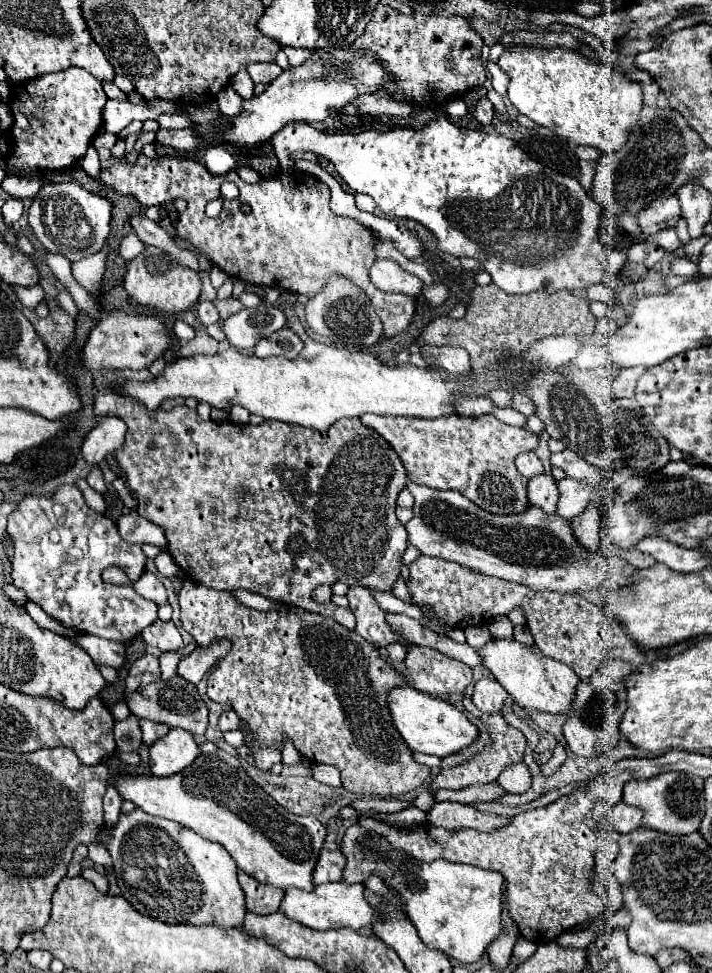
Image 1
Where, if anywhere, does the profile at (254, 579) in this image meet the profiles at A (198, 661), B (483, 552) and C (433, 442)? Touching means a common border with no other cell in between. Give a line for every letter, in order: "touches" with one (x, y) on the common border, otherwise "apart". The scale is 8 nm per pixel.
A: apart
B: touches (407, 534)
C: touches (388, 443)

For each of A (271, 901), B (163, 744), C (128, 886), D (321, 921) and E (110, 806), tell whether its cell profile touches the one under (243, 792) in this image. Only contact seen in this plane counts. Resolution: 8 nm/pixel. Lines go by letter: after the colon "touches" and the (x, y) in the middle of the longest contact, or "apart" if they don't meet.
A: touches (259, 883)
B: touches (179, 771)
C: touches (192, 830)
D: touches (301, 889)
E: touches (117, 791)

